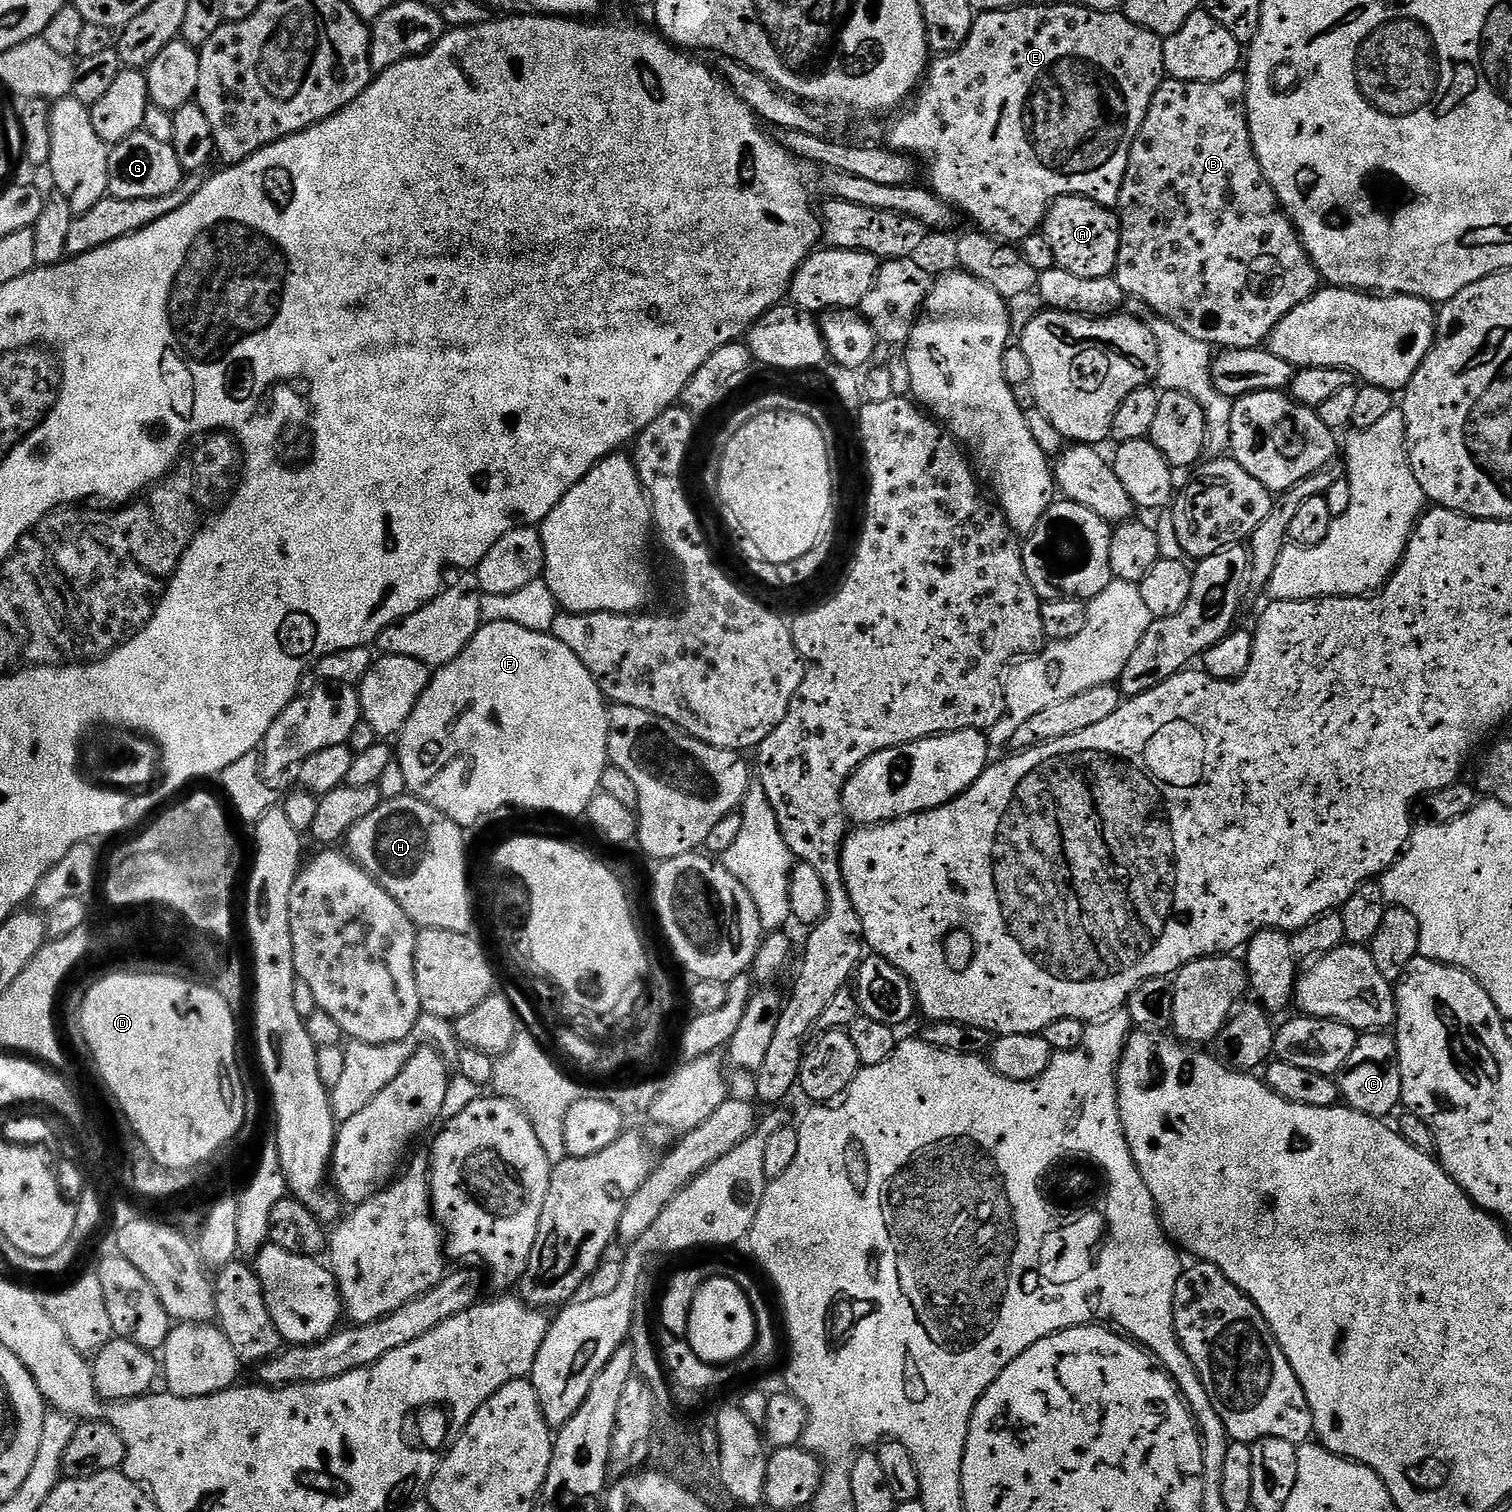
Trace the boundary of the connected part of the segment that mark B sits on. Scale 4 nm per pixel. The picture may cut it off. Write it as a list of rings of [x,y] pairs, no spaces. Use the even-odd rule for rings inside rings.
[[[1237,70],[1226,78],[1214,82],[1194,82],[1187,84],[1181,80],[1165,78],[1160,81],[1158,90],[1152,95],[1146,118],[1140,127],[1140,133],[1134,138],[1126,174],[1120,191],[1118,205],[1120,218],[1120,249],[1116,263],[1115,278],[1122,286],[1125,297],[1141,300],[1147,308],[1153,308],[1162,318],[1174,322],[1178,330],[1186,330],[1190,338],[1206,342],[1220,350],[1229,348],[1258,348],[1272,335],[1272,331],[1302,302],[1306,302],[1318,291],[1322,277],[1312,264],[1312,259],[1300,241],[1291,220],[1283,211],[1278,210],[1276,192],[1268,185],[1264,171],[1260,168],[1254,154],[1252,139],[1248,133],[1248,77]]]

